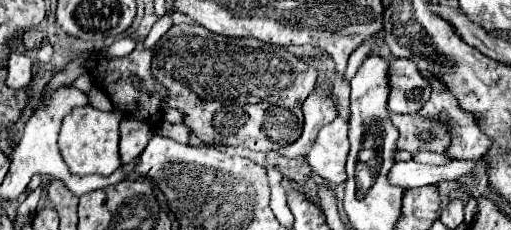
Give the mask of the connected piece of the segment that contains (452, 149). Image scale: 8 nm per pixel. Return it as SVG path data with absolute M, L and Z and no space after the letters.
M429 77L429 85L431 85L431 97L429 101L417 111L419 117L425 117L425 119L441 119L449 125L449 131L451 131L451 143L445 151L445 157L449 159L479 159L479 157L485 157L487 151L493 147L495 139L491 139L479 125L479 121L475 119L473 113L461 109L457 97L453 95L453 91L437 77Z

